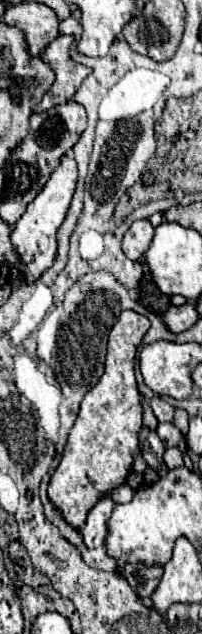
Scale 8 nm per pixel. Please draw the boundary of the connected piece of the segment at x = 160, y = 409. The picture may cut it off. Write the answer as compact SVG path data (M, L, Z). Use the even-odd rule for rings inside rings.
M156 395L156 397L150 401L150 405L152 405L152 411L154 411L154 415L158 417L160 423L162 423L162 421L172 421L172 417L174 417L174 407L168 405L162 397Z

